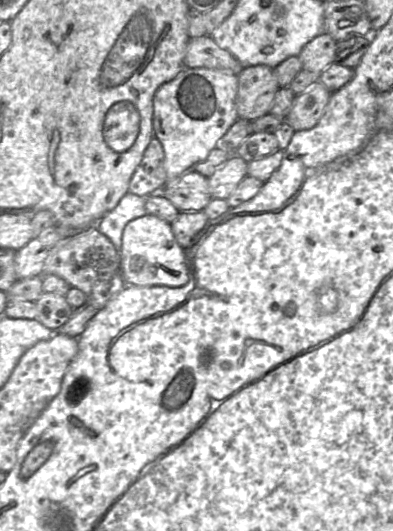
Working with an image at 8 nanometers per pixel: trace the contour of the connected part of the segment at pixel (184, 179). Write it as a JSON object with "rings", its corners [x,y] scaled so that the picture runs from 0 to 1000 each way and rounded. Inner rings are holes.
{"rings":[[[494,318],[425,341],[407,362],[458,399],[511,397],[539,373],[529,335]]]}

